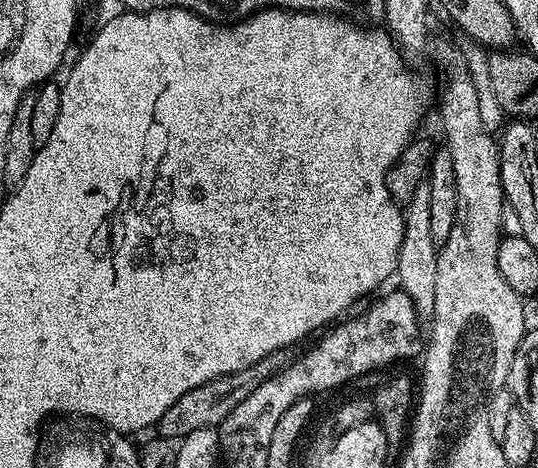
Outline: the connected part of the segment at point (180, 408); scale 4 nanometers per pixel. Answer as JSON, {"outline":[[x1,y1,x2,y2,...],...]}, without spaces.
{"outline":[[279,350,258,360,258,364,250,368,242,368,233,374,218,376,198,388,190,388,186,396,178,396,178,400,174,400,174,404,170,404,170,408,162,412,158,423,159,437,179,440,190,436,190,432,198,432,198,428,217,429,222,420,226,420,226,416,230,416,230,412,234,412,234,408,238,408,238,404,242,404,242,400,246,400,246,396,250,396,254,388,258,388,258,384,270,380,270,376,274,376,280,370,285,370,289,363,289,351]]}

